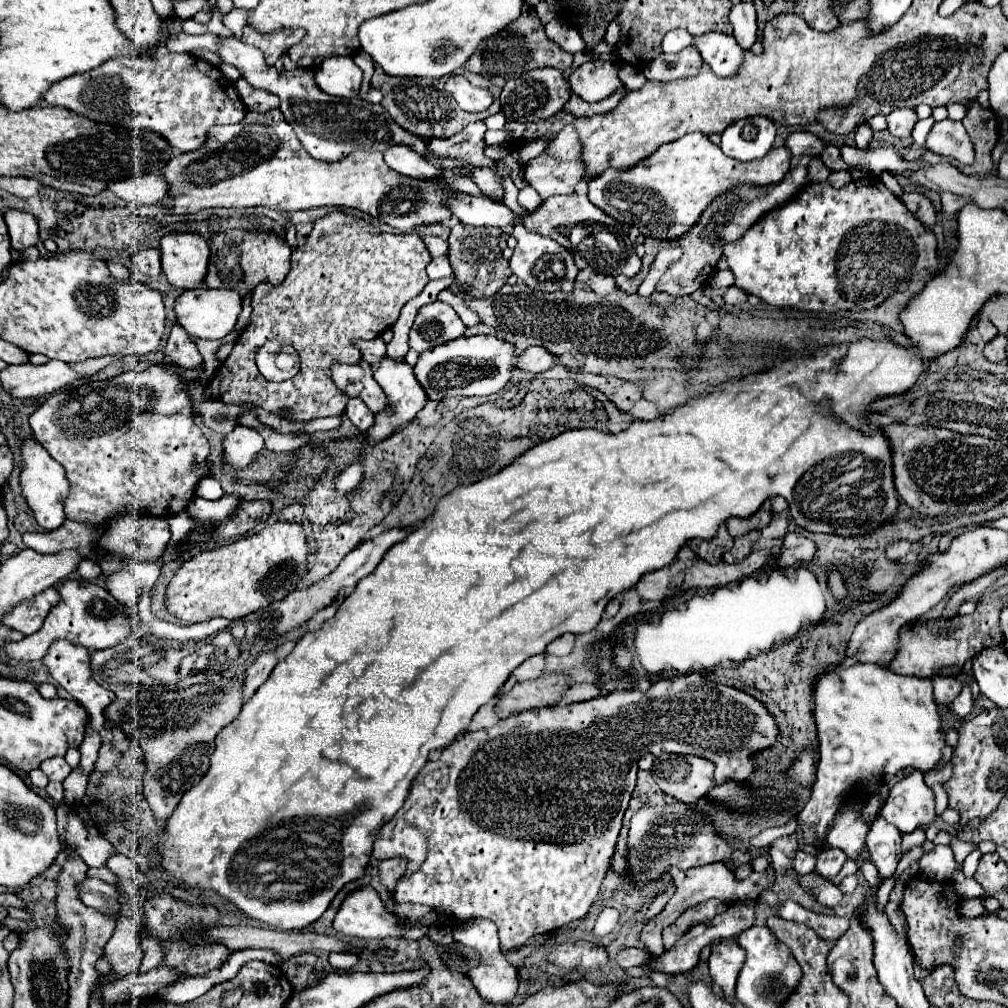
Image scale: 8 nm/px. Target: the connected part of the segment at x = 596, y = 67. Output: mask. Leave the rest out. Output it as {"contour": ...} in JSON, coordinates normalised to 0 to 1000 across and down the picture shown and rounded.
{"contour":[[[583,61],[563,74],[563,82],[567,92],[579,100],[591,102],[617,86],[611,70],[613,66],[605,61]]]}

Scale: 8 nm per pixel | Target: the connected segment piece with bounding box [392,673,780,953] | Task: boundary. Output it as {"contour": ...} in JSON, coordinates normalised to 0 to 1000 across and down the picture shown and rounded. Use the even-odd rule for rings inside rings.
{"contour":[[[681,668],[669,674],[655,674],[639,688],[633,684],[607,686],[599,691],[591,691],[585,695],[573,695],[573,697],[552,699],[552,701],[536,701],[532,705],[518,705],[514,709],[506,709],[494,715],[486,723],[474,723],[474,725],[462,727],[458,733],[452,733],[444,743],[440,743],[435,755],[423,757],[423,761],[411,773],[401,801],[389,813],[389,818],[401,816],[401,818],[411,818],[413,822],[417,822],[417,826],[423,830],[423,840],[425,840],[423,854],[417,858],[417,862],[409,866],[405,874],[395,874],[391,894],[423,898],[431,904],[440,906],[450,916],[456,916],[456,914],[460,916],[464,912],[488,912],[494,920],[498,945],[506,941],[514,941],[528,928],[550,924],[558,918],[567,916],[569,912],[579,910],[583,902],[587,900],[587,896],[591,894],[597,874],[605,864],[607,850],[611,844],[611,834],[617,822],[617,813],[623,803],[623,795],[627,791],[629,779],[631,779],[631,755],[637,751],[639,745],[661,745],[661,747],[690,749],[690,751],[702,753],[710,759],[708,777],[716,779],[722,773],[744,773],[748,769],[748,757],[746,757],[748,747],[766,741],[772,735],[772,731],[774,731],[774,721],[768,709],[758,701],[756,695],[752,695],[750,691],[742,689],[736,684],[702,676],[694,668]]]}

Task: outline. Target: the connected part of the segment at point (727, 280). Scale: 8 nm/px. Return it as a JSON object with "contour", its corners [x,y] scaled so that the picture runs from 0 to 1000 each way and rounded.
{"contour":[[[710,267],[708,271],[706,271],[706,277],[704,277],[704,285],[708,285],[708,287],[722,287],[722,285],[726,285],[728,283],[728,273],[726,273],[726,269],[724,267]]]}

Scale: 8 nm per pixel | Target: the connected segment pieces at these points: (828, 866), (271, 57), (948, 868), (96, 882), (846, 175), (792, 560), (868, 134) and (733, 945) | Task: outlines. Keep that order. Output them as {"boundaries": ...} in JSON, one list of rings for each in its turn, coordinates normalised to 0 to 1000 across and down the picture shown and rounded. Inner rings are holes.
{"boundaries":[[[[829,840],[817,842],[817,844],[813,844],[813,848],[812,848],[810,864],[812,864],[817,872],[827,872],[827,870],[833,866],[833,862],[835,862],[835,858],[837,858],[839,852],[841,852],[839,846],[833,844],[833,842],[829,842]]],[[[246,25],[242,27],[242,33],[240,33],[240,41],[246,45],[254,45],[262,53],[262,59],[266,64],[272,64],[274,59],[284,49],[294,45],[300,37],[302,37],[302,31],[298,29],[278,29],[270,33],[258,33]]],[[[929,838],[927,844],[913,850],[911,858],[913,858],[911,868],[917,868],[917,872],[929,872],[929,874],[940,874],[946,862],[950,860],[944,842],[938,838]]],[[[85,870],[77,878],[77,888],[79,888],[79,894],[85,896],[87,900],[97,902],[105,908],[111,908],[115,912],[123,906],[123,900],[117,892],[117,882],[95,870]]],[[[827,170],[823,176],[821,176],[821,182],[825,186],[837,186],[845,180],[845,172],[843,170]]],[[[780,529],[778,547],[772,551],[774,563],[790,563],[808,555],[810,539],[794,529]]],[[[853,124],[853,126],[849,126],[849,130],[847,130],[847,140],[849,140],[849,144],[853,146],[853,148],[859,148],[861,144],[863,144],[863,140],[865,140],[865,130],[863,130],[863,126],[861,124]]],[[[716,932],[706,938],[706,945],[702,951],[704,969],[708,977],[718,985],[718,989],[726,989],[730,981],[732,965],[738,957],[738,941],[728,932]]]]}

